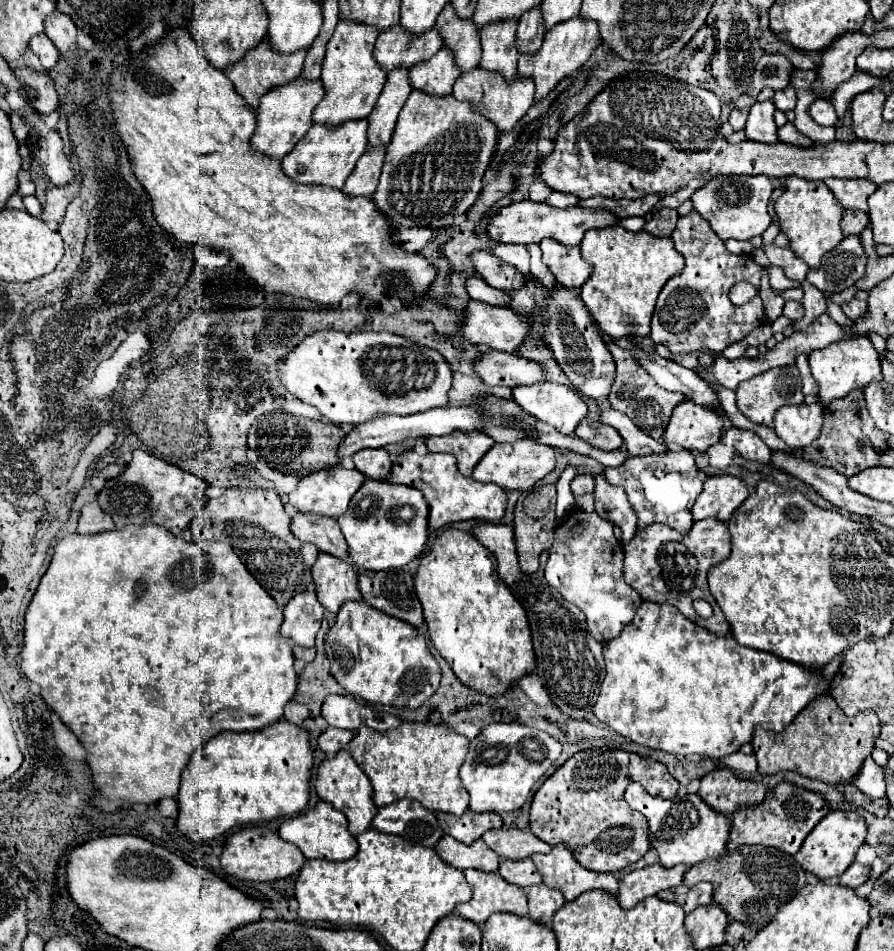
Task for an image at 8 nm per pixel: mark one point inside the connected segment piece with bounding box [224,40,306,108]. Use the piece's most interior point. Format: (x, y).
(261, 70)

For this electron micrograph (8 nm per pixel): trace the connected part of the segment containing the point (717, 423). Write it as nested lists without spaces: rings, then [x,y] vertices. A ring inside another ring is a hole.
[[[684,400],[674,408],[670,424],[664,430],[664,440],[686,450],[706,452],[720,440],[722,426],[724,420],[714,410]]]

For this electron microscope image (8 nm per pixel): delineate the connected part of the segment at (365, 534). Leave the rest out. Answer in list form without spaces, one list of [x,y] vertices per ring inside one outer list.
[[[366,480],[350,500],[350,508],[338,518],[346,536],[350,558],[348,562],[364,570],[396,570],[420,558],[428,542],[428,502],[420,490],[396,486],[386,480]]]

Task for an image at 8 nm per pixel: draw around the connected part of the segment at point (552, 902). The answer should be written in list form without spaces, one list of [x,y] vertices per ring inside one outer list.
[[[536,884],[528,888],[528,906],[530,906],[530,918],[538,924],[550,926],[556,910],[564,906],[564,896],[556,888],[548,888],[544,884]]]

